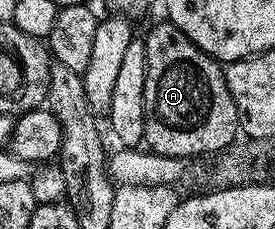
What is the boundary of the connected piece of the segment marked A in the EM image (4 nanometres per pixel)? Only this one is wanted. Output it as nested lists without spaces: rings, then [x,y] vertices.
[[[161,19],[144,34],[146,43],[145,144],[162,157],[189,159],[226,149],[240,133],[240,114],[226,86],[223,66],[209,57],[180,27]]]

